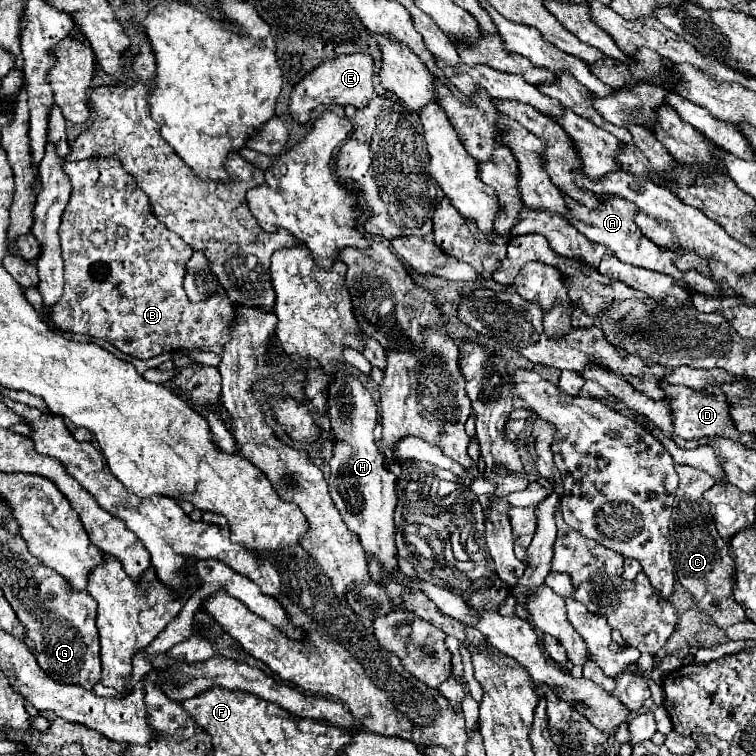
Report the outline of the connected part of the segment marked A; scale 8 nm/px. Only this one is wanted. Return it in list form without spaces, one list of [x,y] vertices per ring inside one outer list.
[[[570,196],[564,198],[566,208],[568,208],[568,210],[564,212],[566,220],[568,220],[576,230],[580,230],[588,240],[594,240],[594,242],[598,242],[598,244],[604,244],[604,246],[606,246],[618,260],[622,260],[622,262],[628,262],[628,264],[634,264],[634,266],[640,266],[640,268],[648,268],[648,270],[654,270],[654,272],[668,274],[668,276],[672,276],[678,284],[682,284],[682,286],[688,286],[688,284],[690,284],[690,288],[694,286],[694,290],[698,290],[698,292],[720,294],[720,292],[718,292],[718,286],[716,286],[712,280],[706,280],[706,278],[698,276],[698,272],[680,272],[680,270],[676,268],[676,264],[674,264],[674,252],[662,250],[660,246],[656,246],[652,240],[648,240],[648,238],[640,232],[640,228],[634,224],[636,208],[634,208],[630,202],[626,202],[626,200],[618,198],[618,196],[598,196],[598,200],[600,200],[600,206],[598,206],[596,210],[590,210],[590,208],[582,206],[580,202],[572,200]]]

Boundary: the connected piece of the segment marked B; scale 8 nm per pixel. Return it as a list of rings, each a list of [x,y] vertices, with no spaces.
[[[108,156],[108,158],[88,158],[88,160],[80,160],[80,162],[66,162],[64,164],[64,172],[68,174],[70,182],[72,182],[72,196],[70,196],[70,202],[66,206],[66,212],[64,218],[62,218],[62,224],[60,224],[60,240],[62,240],[62,260],[64,260],[64,296],[62,300],[50,308],[50,318],[56,322],[56,326],[64,332],[76,332],[76,334],[90,334],[92,338],[104,338],[108,340],[110,344],[114,344],[122,354],[126,356],[134,356],[138,360],[150,360],[158,354],[164,354],[164,352],[176,352],[176,350],[184,350],[184,348],[210,348],[210,346],[216,346],[216,344],[226,344],[230,340],[230,328],[232,328],[232,322],[236,320],[236,312],[234,308],[230,308],[230,300],[226,300],[226,292],[222,286],[216,288],[216,294],[222,298],[222,302],[212,302],[206,300],[206,302],[190,302],[186,292],[184,292],[184,276],[186,276],[186,264],[188,260],[192,258],[192,248],[182,240],[178,238],[174,232],[170,232],[156,216],[154,212],[150,210],[150,200],[148,196],[138,188],[136,180],[132,176],[126,174],[126,170],[122,168],[120,160],[116,156]]]

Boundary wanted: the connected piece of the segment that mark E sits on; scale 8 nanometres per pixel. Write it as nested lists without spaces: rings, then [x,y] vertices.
[[[348,54],[348,56],[338,56],[338,58],[322,62],[294,86],[294,90],[290,94],[290,106],[288,106],[290,116],[298,124],[308,124],[310,112],[320,106],[332,106],[332,104],[338,104],[338,106],[352,104],[354,108],[366,106],[368,100],[374,96],[372,66],[374,66],[374,62],[368,54]]]

